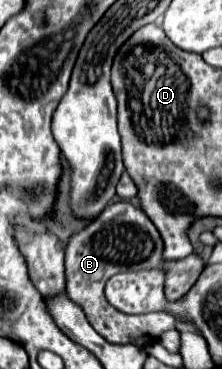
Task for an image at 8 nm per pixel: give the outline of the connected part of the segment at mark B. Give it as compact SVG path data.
M116 202L108 206L84 230L70 236L64 248L64 256L66 256L66 294L68 298L72 298L72 302L80 304L92 328L108 342L134 344L140 348L158 342L162 332L172 330L174 316L168 314L166 310L138 314L138 316L130 316L130 314L116 310L114 306L108 304L104 296L104 284L108 282L108 278L118 272L126 272L126 270L160 268L166 272L166 280L164 280L166 298L168 302L176 302L192 288L192 284L198 280L200 270L204 266L202 258L196 254L182 258L182 260L164 262L162 260L162 240L160 240L156 226L148 220L148 216L140 208L134 208L130 202Z

